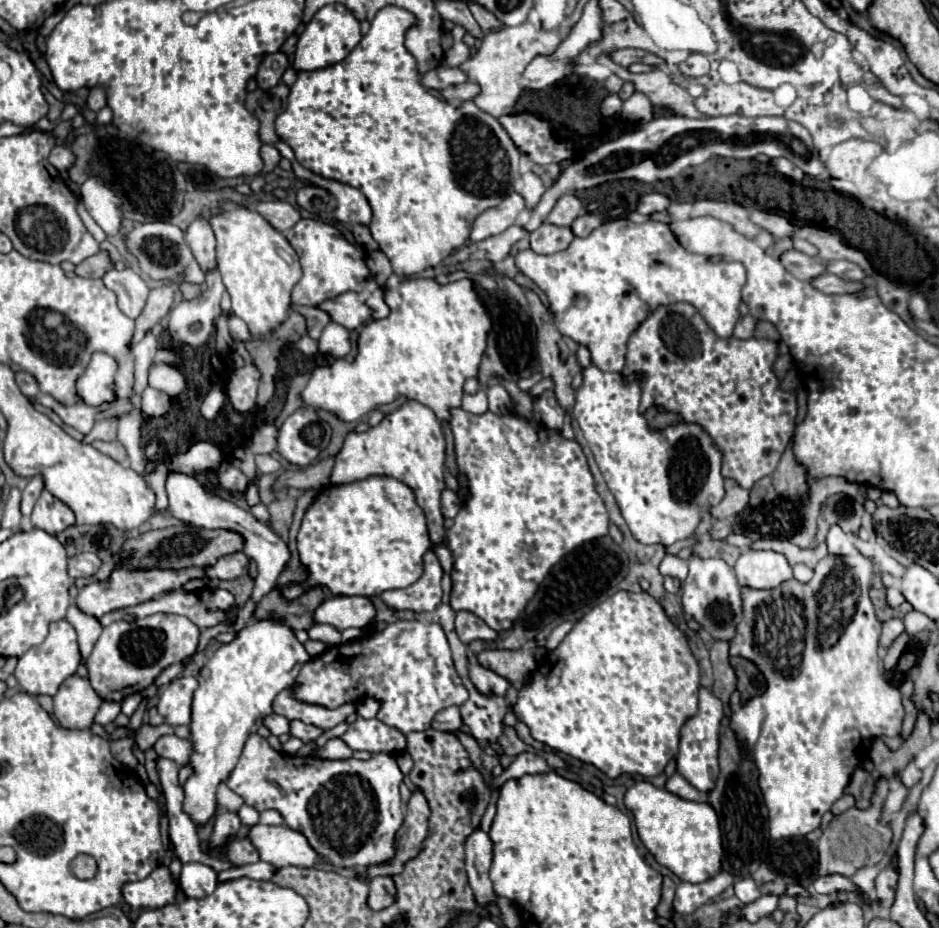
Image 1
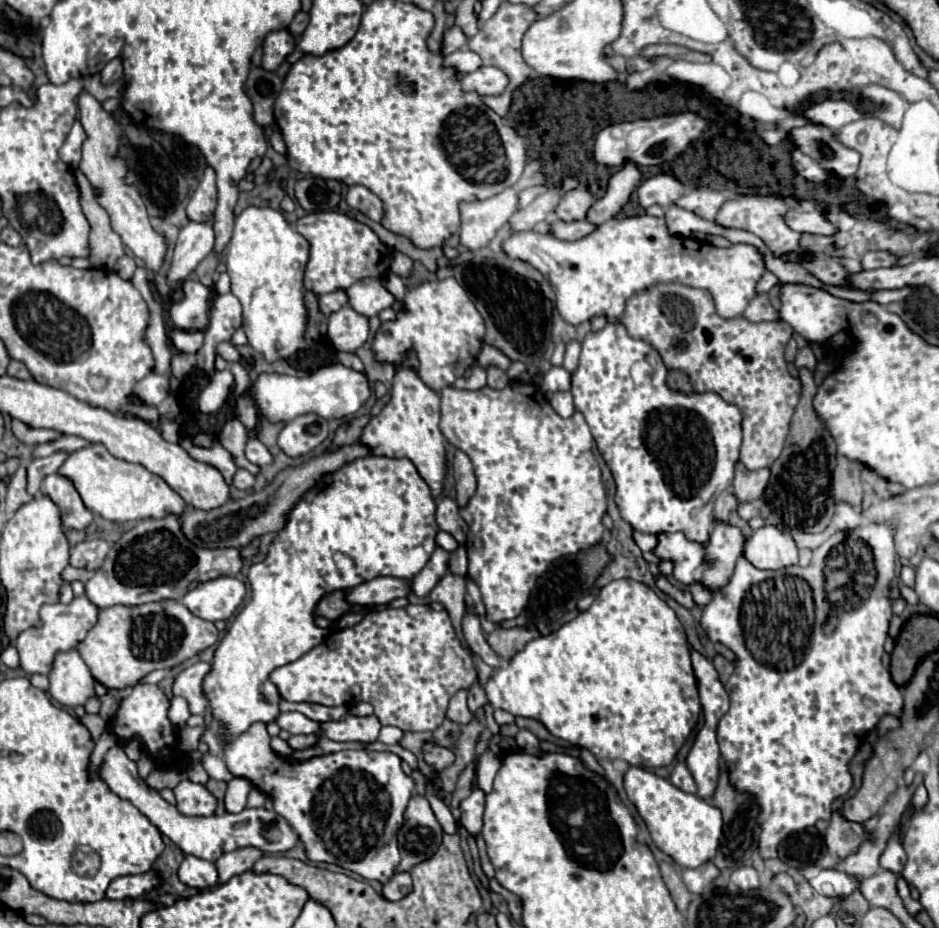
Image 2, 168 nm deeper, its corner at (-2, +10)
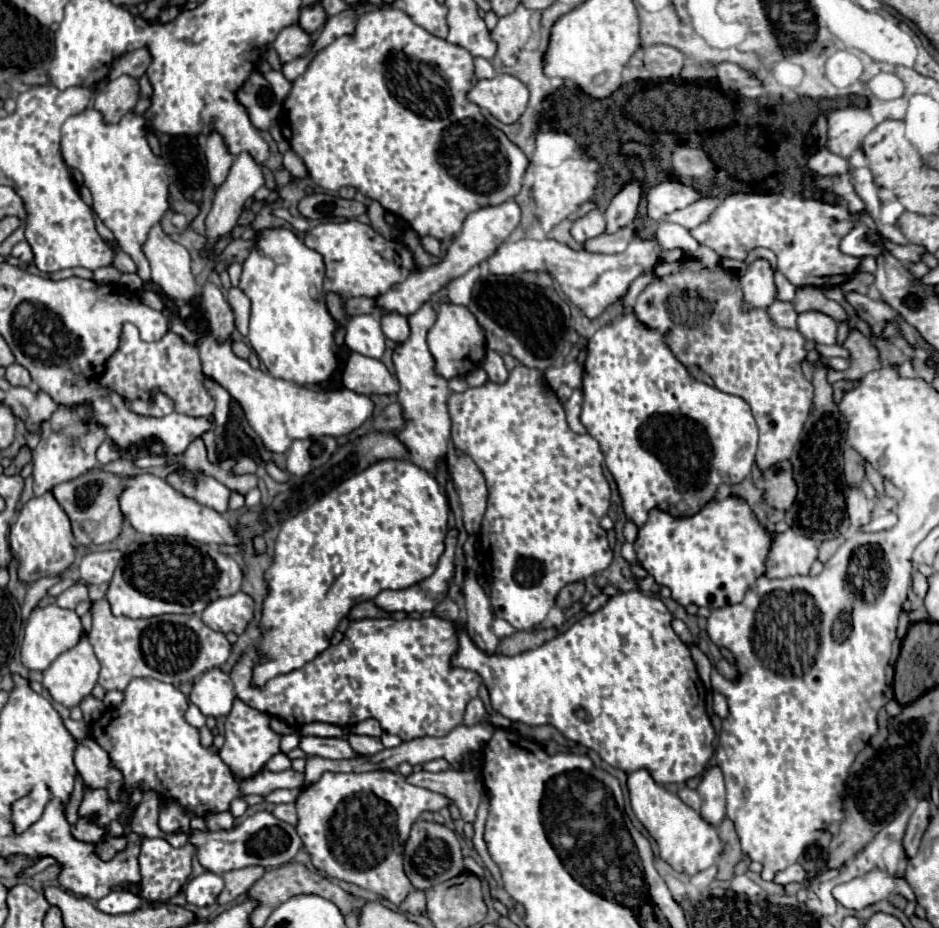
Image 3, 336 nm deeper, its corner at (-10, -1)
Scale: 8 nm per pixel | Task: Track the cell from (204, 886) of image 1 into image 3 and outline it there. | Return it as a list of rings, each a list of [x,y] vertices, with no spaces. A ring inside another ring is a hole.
[[[204,872],[186,884],[186,902],[194,906],[210,906],[216,902],[222,888],[224,888],[222,876],[214,872]]]

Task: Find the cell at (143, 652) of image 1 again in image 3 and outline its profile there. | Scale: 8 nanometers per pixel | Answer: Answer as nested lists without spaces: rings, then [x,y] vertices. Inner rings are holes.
[[[106,598],[92,602],[92,630],[88,638],[102,664],[98,684],[104,690],[124,690],[136,676],[180,686],[182,682],[192,682],[210,668],[222,666],[230,656],[230,642],[226,636],[208,628],[200,616],[154,616],[132,620],[128,616],[114,616],[110,608],[106,608]]]

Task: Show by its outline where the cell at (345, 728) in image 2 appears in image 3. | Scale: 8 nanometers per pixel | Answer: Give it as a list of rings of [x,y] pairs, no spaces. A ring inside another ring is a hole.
[[[350,734],[350,736],[348,736],[348,742],[350,742],[350,746],[352,746],[358,754],[362,754],[362,756],[374,756],[374,754],[378,754],[380,750],[384,750],[380,738],[372,738],[372,736]]]

